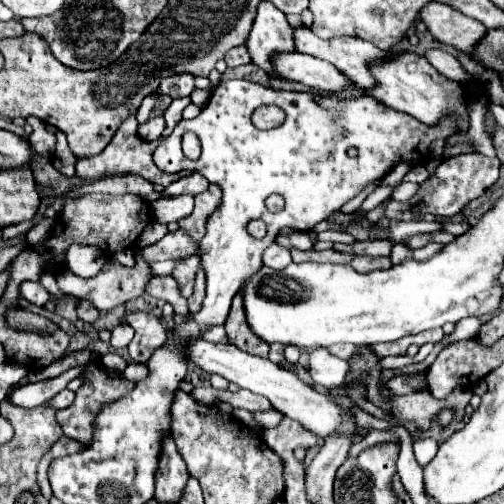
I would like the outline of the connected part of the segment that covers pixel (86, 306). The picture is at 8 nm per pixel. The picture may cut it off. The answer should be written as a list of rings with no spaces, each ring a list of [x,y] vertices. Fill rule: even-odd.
[[[86,300],[78,302],[77,313],[83,317],[83,321],[86,323],[96,322],[100,316],[100,312],[92,306],[92,302],[86,302]]]

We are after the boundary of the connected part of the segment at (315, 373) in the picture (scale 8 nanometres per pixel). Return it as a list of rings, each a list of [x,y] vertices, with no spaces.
[[[316,348],[310,352],[308,372],[312,380],[324,388],[342,386],[348,372],[348,362],[336,356],[330,356],[326,348]]]

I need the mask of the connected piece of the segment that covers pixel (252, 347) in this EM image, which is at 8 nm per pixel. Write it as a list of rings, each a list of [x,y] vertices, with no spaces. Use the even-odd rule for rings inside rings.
[[[238,292],[234,296],[234,302],[232,302],[232,308],[230,308],[230,314],[228,314],[224,328],[226,328],[230,342],[234,346],[238,346],[240,350],[254,354],[254,356],[262,356],[262,358],[268,356],[268,350],[270,350],[268,342],[262,342],[262,338],[258,338],[246,322],[246,312],[242,306],[242,292]]]

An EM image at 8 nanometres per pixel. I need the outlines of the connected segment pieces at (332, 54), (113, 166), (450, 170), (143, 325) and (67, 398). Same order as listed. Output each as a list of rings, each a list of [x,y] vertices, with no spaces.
[[[296,28],[294,30],[294,42],[296,42],[296,50],[302,52],[302,54],[310,54],[314,58],[320,58],[320,60],[326,60],[334,66],[338,66],[346,76],[352,78],[352,82],[358,86],[358,88],[374,88],[376,86],[376,78],[370,74],[370,64],[376,64],[376,62],[382,62],[384,58],[390,58],[392,54],[390,52],[384,52],[376,46],[372,46],[370,42],[366,40],[360,40],[360,38],[334,38],[334,40],[322,40],[318,38],[310,28]]]
[[[136,116],[126,118],[126,122],[122,122],[122,126],[118,128],[118,134],[114,134],[110,146],[106,146],[106,150],[102,150],[102,154],[96,154],[94,158],[80,158],[76,162],[76,174],[84,180],[90,178],[98,178],[102,172],[108,174],[140,174],[146,180],[178,180],[182,176],[186,176],[188,172],[178,172],[178,174],[166,174],[162,170],[156,168],[154,160],[152,160],[152,152],[156,150],[158,142],[146,142],[138,136],[138,126],[136,126]]]
[[[462,154],[450,160],[444,160],[428,180],[422,182],[418,192],[408,200],[408,202],[396,202],[394,198],[388,200],[384,218],[386,220],[396,220],[396,222],[416,222],[420,220],[422,214],[436,214],[438,218],[450,218],[462,208],[480,198],[496,180],[498,180],[498,168],[500,160],[498,158],[486,158],[482,154]]]
[[[132,312],[130,316],[124,316],[124,322],[128,322],[136,330],[136,336],[128,344],[128,354],[134,362],[144,364],[150,354],[168,338],[160,318],[150,312]]]
[[[64,388],[62,392],[58,392],[54,398],[50,398],[44,404],[46,406],[54,406],[54,410],[62,410],[62,408],[68,408],[72,402],[74,402],[74,392],[70,392],[68,388]]]

